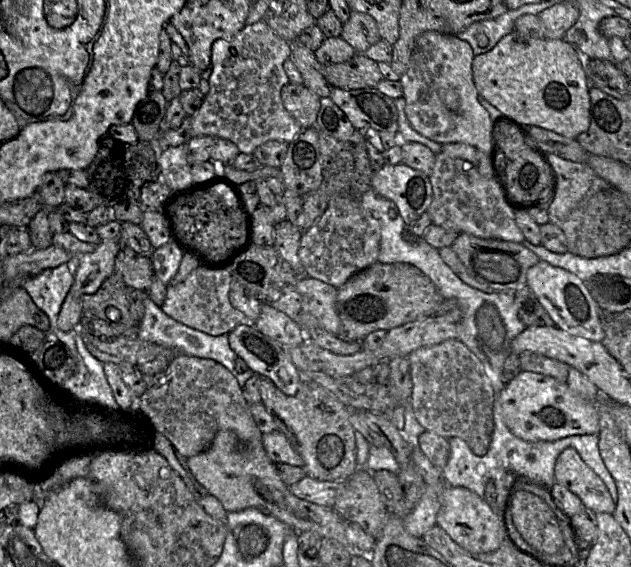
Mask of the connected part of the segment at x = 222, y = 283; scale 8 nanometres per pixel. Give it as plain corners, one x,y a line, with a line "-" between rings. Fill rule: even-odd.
199,266
181,283
167,286
161,309
175,321
208,335
228,334
245,321
243,314
230,303
231,283
232,276
228,269
210,270

